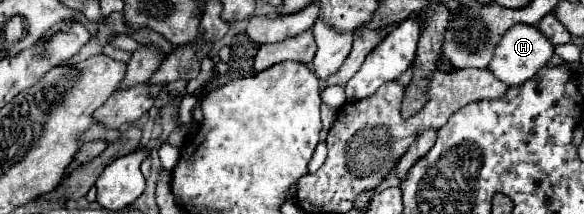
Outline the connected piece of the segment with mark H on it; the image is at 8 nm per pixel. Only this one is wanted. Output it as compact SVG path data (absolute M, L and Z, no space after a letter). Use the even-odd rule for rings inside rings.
M518 23L512 29L506 31L506 35L502 37L502 41L498 43L496 51L494 51L494 59L488 65L488 69L504 83L508 83L510 87L514 85L522 85L524 81L528 81L530 77L534 77L538 73L538 69L546 67L548 61L554 55L554 45L542 35L542 31L536 25L524 25Z

